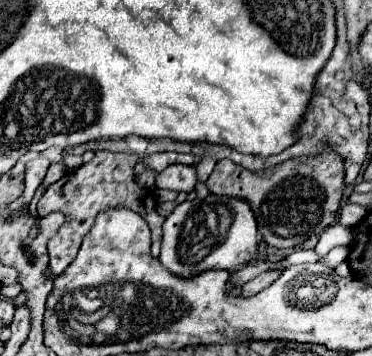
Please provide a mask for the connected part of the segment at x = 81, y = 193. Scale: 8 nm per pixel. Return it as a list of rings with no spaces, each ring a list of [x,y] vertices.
[[[97,152],[95,160],[91,164],[85,164],[81,168],[75,170],[75,174],[71,176],[71,172],[67,172],[61,180],[57,180],[55,184],[51,184],[47,188],[47,192],[43,194],[43,198],[37,204],[37,214],[43,218],[49,212],[65,212],[67,220],[65,224],[59,228],[59,232],[49,240],[49,270],[51,274],[61,274],[69,262],[73,262],[73,258],[77,256],[77,250],[81,248],[81,242],[85,238],[85,234],[93,228],[93,222],[97,218],[99,212],[105,212],[109,208],[127,208],[133,210],[137,214],[141,214],[149,228],[151,228],[151,236],[153,236],[153,244],[151,244],[151,254],[157,258],[159,256],[159,246],[161,246],[161,226],[165,222],[165,218],[161,214],[155,212],[155,202],[149,202],[149,198],[145,198],[145,190],[135,182],[135,174],[133,168],[129,164],[121,164],[119,170],[109,170],[105,168],[109,162],[113,162],[113,154],[109,152]]]

